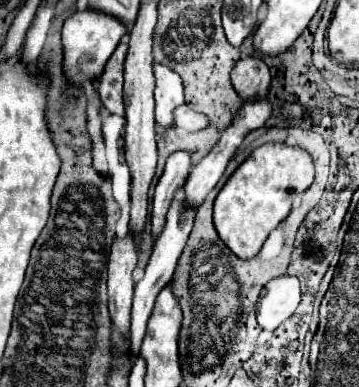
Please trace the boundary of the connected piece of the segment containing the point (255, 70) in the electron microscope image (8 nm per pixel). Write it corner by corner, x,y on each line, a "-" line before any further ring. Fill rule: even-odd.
240,58
232,68
232,84
242,100
264,98
268,96
270,70
260,58

